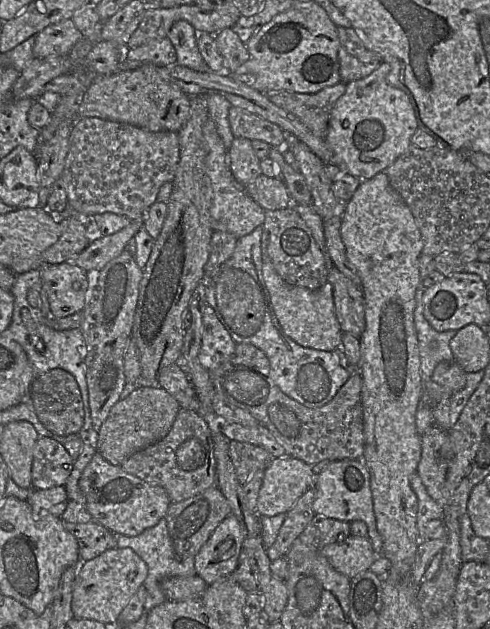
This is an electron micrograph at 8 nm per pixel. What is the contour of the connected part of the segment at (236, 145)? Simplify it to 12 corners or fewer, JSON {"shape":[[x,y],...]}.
{"shape":[[250,139],[228,149],[231,172],[242,185],[262,174]]}

